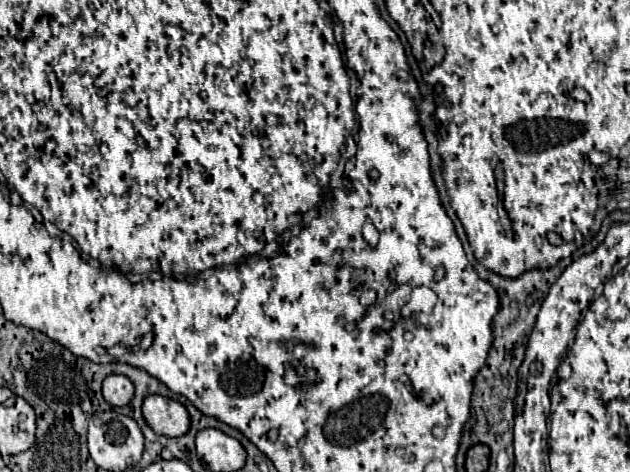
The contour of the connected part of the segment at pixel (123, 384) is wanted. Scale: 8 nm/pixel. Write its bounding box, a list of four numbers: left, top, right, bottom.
[102,375,134,407]

